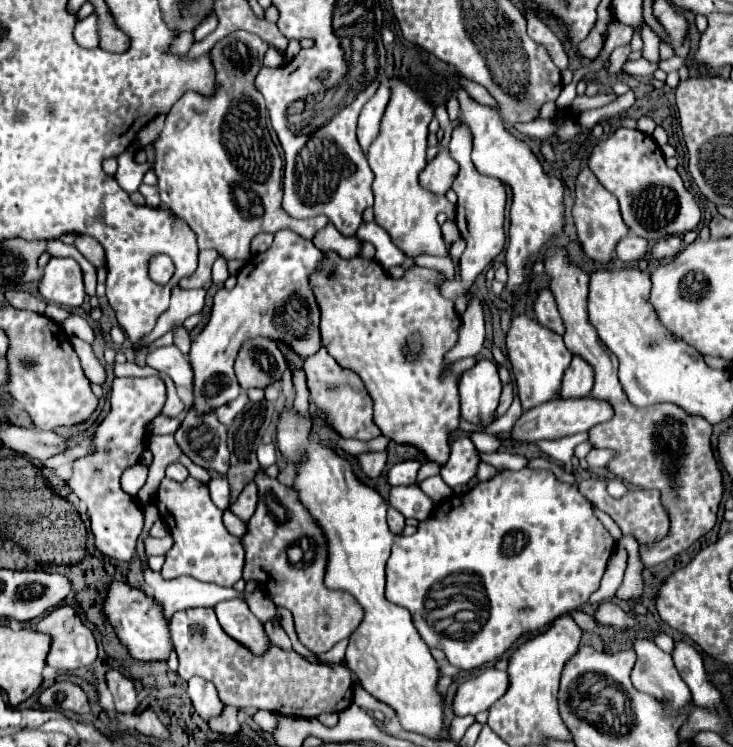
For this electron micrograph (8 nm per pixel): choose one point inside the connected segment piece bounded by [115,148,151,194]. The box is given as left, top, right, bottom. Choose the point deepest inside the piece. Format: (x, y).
(129, 174)

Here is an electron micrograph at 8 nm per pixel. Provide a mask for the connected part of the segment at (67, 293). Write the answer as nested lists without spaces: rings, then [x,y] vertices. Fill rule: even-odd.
[[[51,258],[39,282],[39,294],[59,306],[81,306],[85,290],[79,264],[73,258]]]

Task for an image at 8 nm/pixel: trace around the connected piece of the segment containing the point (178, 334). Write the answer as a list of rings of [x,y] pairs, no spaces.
[[[179,324],[179,326],[173,328],[173,344],[175,344],[183,354],[189,352],[191,338],[189,338],[189,332],[185,332],[185,326],[183,326],[183,324]]]

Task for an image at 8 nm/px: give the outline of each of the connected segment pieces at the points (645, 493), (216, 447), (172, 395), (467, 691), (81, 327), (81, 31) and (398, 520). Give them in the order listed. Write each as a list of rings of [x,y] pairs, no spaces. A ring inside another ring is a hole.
[[[599,480],[599,498],[589,498],[597,508],[601,508],[603,512],[607,512],[617,526],[623,530],[623,534],[631,534],[637,538],[637,542],[641,544],[649,544],[655,540],[661,540],[667,530],[669,530],[669,516],[665,512],[665,508],[661,506],[658,490],[641,490],[635,489],[628,491],[621,498],[611,498],[605,490],[605,480]]]
[[[189,410],[175,432],[175,440],[195,464],[219,474],[227,474],[227,428],[217,420],[215,414],[197,416],[193,410]]]
[[[161,376],[165,386],[167,386],[167,400],[163,404],[163,410],[161,410],[161,416],[169,416],[169,418],[175,418],[179,416],[183,410],[185,410],[185,404],[181,402],[181,398],[177,396],[177,388],[173,384],[173,380],[169,380],[169,376]]]
[[[487,668],[483,674],[465,680],[457,686],[457,692],[451,702],[451,710],[455,716],[479,714],[487,710],[497,698],[501,698],[507,690],[507,672]]]
[[[71,314],[69,318],[65,318],[65,320],[61,322],[61,326],[63,326],[63,330],[67,332],[67,336],[77,336],[77,338],[89,342],[89,344],[93,342],[93,328],[91,328],[89,322],[83,320],[81,316]]]
[[[91,14],[85,20],[77,22],[73,36],[75,36],[75,42],[79,46],[83,46],[83,48],[95,48],[99,44],[99,40],[97,40],[97,18]]]
[[[389,508],[389,510],[387,510],[387,524],[389,524],[389,530],[391,530],[395,536],[399,536],[399,534],[403,532],[403,528],[405,528],[405,518],[403,518],[401,512],[397,512],[395,508]]]

